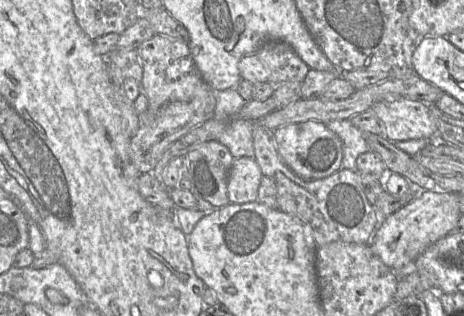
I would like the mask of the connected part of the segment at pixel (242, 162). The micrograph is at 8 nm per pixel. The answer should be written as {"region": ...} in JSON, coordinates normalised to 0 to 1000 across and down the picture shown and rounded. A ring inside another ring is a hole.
{"region":[[[547,497],[504,503],[489,570],[496,642],[528,646],[554,636],[565,563],[567,551]]]}

